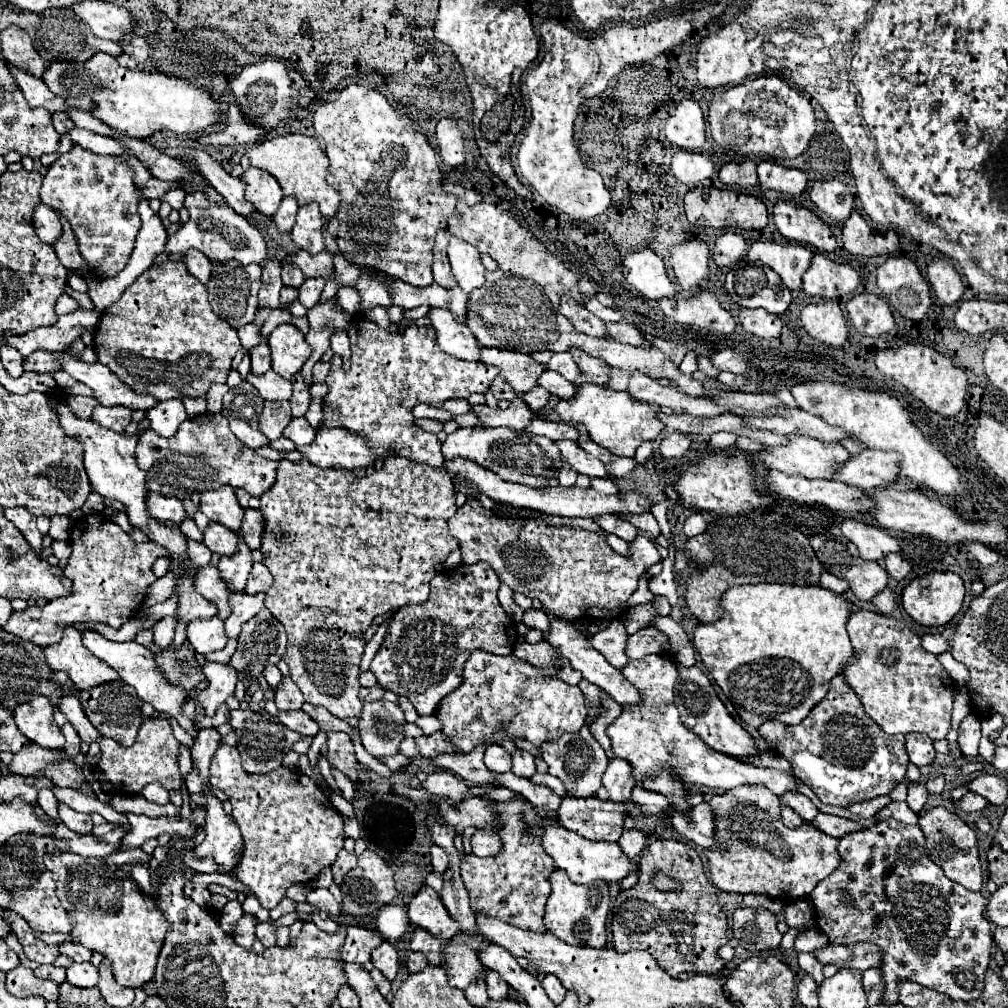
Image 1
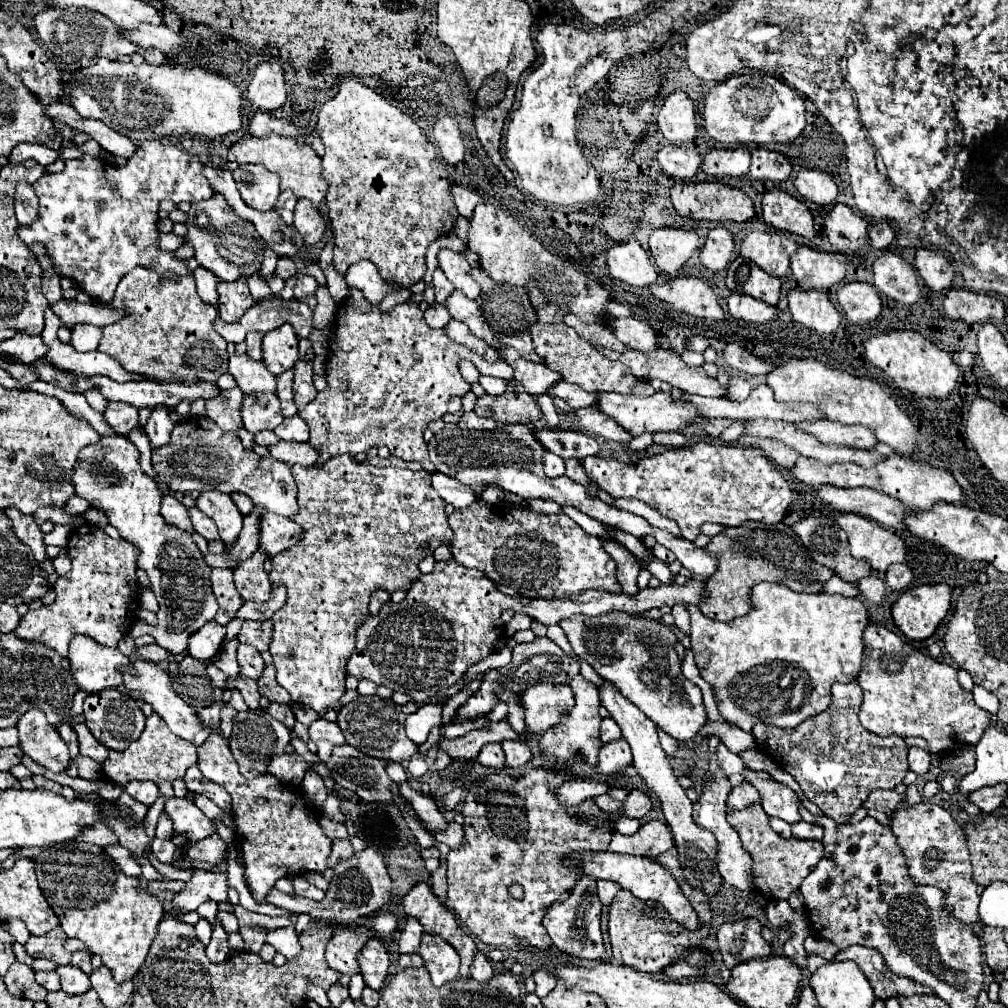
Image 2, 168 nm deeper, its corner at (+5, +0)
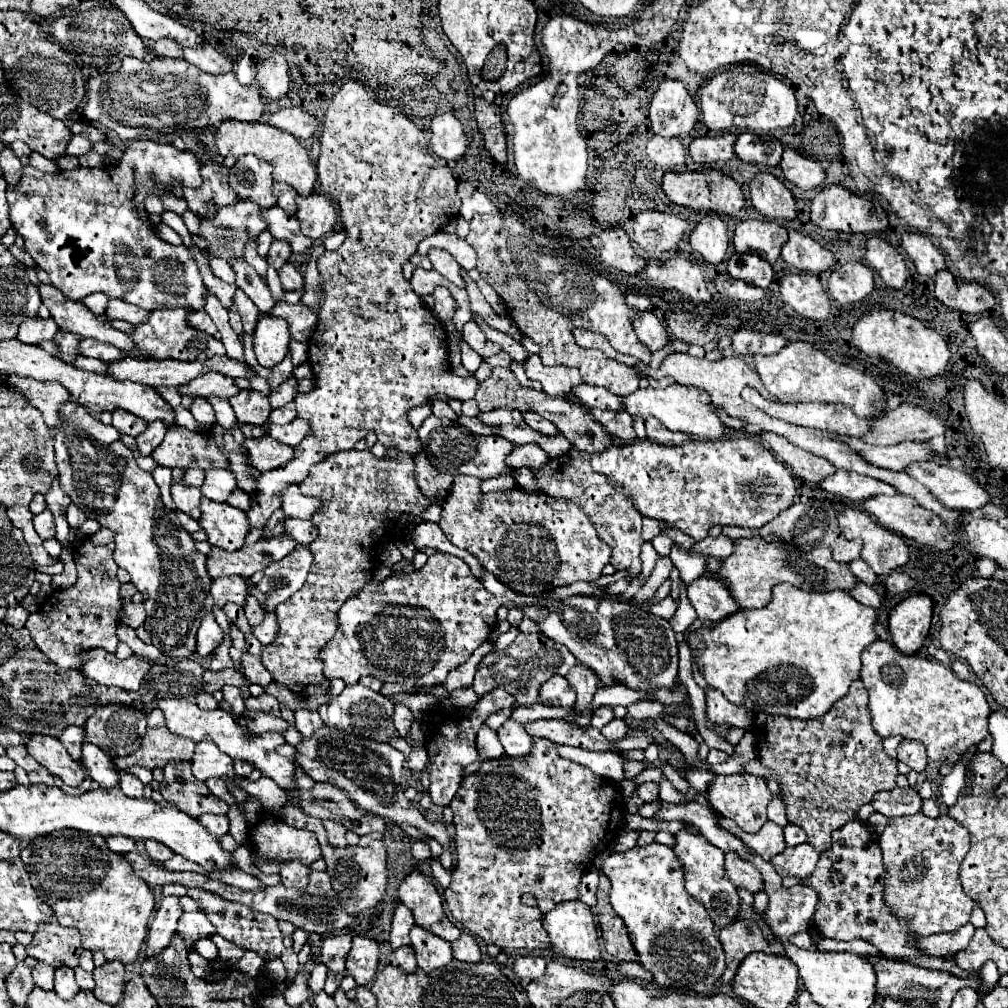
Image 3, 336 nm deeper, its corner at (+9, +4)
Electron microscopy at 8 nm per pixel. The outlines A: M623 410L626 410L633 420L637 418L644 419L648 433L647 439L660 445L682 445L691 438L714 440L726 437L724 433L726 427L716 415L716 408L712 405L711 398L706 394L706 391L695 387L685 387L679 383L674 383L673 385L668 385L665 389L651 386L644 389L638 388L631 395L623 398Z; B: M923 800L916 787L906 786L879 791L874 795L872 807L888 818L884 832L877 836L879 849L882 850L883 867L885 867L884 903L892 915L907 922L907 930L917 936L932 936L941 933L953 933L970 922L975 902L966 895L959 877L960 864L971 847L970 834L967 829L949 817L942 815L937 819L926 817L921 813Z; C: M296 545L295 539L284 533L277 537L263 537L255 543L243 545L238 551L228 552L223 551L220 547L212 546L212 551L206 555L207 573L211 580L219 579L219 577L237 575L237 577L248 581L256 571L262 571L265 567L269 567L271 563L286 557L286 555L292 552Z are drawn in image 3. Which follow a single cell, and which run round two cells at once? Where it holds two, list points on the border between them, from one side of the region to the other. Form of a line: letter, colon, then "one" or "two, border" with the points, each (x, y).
A: two, border (645, 420), (649, 417), (655, 417), (671, 430), (685, 432), (691, 437)
B: two, border (920, 812), (904, 815), (888, 818)
C: one

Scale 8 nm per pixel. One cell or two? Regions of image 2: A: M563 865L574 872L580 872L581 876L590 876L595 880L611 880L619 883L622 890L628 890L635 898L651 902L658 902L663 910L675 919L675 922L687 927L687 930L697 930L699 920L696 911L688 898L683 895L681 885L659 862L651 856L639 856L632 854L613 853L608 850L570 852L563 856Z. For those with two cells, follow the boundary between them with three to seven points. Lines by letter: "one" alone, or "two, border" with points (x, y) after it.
A: one

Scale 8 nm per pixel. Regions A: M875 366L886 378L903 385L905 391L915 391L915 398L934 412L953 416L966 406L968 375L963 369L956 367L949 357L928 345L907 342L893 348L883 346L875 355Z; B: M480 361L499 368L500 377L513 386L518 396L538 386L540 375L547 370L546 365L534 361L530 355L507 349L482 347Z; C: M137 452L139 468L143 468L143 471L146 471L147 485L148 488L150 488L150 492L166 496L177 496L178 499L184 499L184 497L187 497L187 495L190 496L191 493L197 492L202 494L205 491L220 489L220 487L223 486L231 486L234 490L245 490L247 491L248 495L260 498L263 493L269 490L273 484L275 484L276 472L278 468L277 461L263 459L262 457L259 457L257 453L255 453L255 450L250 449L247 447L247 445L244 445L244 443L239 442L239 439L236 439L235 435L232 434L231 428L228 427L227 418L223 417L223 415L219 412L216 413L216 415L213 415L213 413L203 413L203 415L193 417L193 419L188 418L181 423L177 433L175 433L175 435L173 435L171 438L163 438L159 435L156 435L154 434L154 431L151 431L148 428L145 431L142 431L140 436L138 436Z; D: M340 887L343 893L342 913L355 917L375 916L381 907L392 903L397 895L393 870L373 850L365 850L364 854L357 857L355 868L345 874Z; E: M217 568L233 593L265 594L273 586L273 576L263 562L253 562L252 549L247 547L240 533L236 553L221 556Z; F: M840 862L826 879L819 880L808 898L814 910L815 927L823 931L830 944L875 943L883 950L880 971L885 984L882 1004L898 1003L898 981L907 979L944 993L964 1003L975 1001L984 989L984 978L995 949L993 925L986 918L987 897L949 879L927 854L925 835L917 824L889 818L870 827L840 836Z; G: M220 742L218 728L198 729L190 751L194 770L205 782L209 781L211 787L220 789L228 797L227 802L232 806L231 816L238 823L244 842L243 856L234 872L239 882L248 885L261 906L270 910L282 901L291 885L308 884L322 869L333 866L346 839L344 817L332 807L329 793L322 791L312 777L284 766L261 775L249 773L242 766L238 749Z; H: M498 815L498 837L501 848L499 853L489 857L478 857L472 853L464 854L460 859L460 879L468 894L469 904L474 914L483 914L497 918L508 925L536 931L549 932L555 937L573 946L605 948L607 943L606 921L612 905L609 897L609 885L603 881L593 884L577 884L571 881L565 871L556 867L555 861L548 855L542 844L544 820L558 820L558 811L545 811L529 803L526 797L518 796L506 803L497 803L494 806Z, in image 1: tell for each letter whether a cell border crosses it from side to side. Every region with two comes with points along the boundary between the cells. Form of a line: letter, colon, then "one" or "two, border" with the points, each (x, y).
A: one
B: one
C: one
D: one
E: two, border (253, 562), (243, 587), (244, 591)
F: one
G: two, border (220, 743), (209, 759), (209, 766), (207, 768), (209, 780)
H: two, border (557, 869), (548, 878), (551, 889), (546, 898), (542, 916), (542, 922), (547, 931)

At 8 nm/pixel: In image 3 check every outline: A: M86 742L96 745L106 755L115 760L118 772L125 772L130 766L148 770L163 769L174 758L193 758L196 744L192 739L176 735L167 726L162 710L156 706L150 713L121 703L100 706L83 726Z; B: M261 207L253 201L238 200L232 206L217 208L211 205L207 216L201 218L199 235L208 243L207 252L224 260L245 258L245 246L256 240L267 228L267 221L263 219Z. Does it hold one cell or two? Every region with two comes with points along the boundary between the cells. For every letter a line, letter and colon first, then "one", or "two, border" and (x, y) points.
A: two, border (146, 713), (146, 729), (142, 735), (141, 744), (133, 752), (118, 757), (115, 760)
B: one

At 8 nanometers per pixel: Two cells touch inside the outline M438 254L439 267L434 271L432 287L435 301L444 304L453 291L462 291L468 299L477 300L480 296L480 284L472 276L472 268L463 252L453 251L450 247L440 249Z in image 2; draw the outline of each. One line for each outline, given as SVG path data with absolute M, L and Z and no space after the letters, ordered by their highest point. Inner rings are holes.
M450 247L440 249L437 263L455 290L462 291L468 299L477 300L480 296L480 284L472 276L472 268L463 252L453 251Z
M440 266L434 271L434 276L432 278L432 287L434 288L435 301L437 303L444 304L446 299L450 294L455 291L455 287L452 286L452 283L448 281L446 275L444 275L444 271L440 269Z

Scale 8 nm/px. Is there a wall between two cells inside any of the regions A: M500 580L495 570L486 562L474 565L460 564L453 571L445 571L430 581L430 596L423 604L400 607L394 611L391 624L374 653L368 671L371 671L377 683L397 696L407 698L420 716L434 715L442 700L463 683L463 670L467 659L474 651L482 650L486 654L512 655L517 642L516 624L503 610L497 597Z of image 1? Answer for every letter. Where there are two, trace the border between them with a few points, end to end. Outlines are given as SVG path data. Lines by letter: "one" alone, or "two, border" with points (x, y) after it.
A: one

